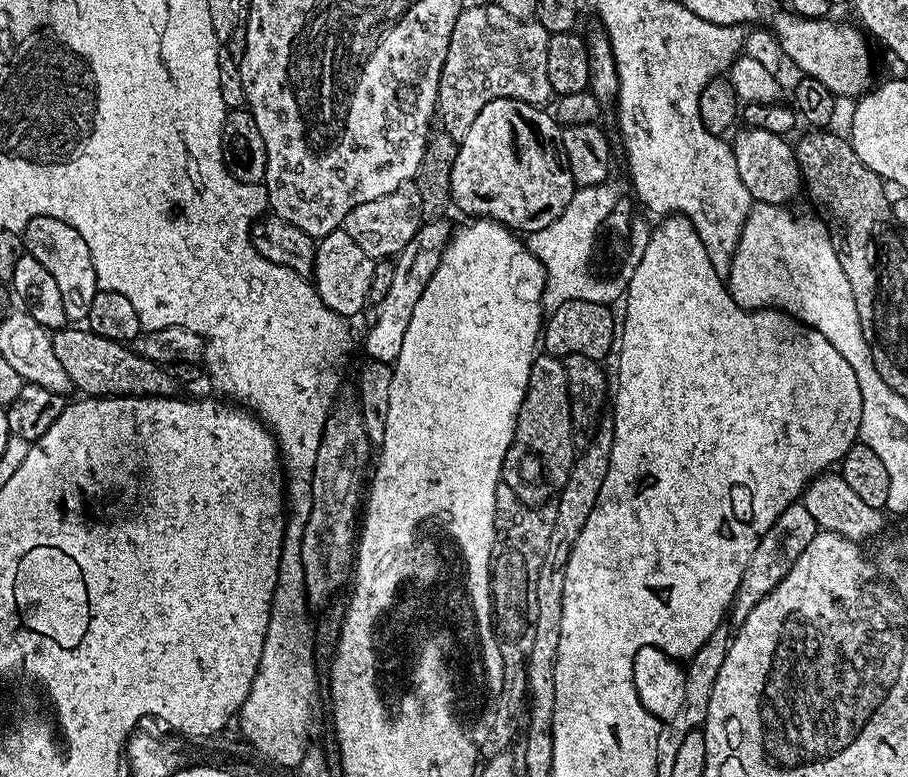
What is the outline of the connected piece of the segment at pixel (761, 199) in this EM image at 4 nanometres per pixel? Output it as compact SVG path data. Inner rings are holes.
M743 127L732 138L732 152L739 177L748 190L749 197L757 203L780 206L786 203L802 186L800 166L796 160L795 147L790 140L768 130Z

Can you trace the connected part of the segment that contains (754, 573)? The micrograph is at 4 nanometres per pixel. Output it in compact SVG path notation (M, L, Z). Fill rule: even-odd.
M801 502L786 506L786 510L782 510L774 526L770 526L770 530L766 530L766 534L758 542L758 550L754 550L754 558L750 558L742 574L740 589L736 591L736 597L730 607L730 620L732 618L733 625L739 626L750 614L750 610L754 610L754 606L762 602L762 598L766 598L766 594L770 594L770 590L774 590L774 586L782 582L782 578L786 578L802 550L806 550L809 542L816 537L817 531L814 518Z

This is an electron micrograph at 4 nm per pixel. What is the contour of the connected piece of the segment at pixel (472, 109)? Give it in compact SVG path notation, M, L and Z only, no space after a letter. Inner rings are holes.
M494 2L488 3L486 6L474 6L473 8L465 8L461 11L460 16L454 22L454 34L450 34L450 46L446 50L446 62L440 71L440 85L438 86L438 98L436 99L436 107L438 109L438 120L442 123L443 131L449 132L456 141L463 140L464 136L470 130L470 126L474 126L474 118L478 118L478 110L482 110L482 106L486 106L486 102L497 100L498 98L510 98L511 100L521 100L527 104L535 104L537 106L547 105L547 100L553 99L554 93L550 86L549 75L547 74L547 42L549 33L535 19L519 20L510 14L506 14L506 10L502 10L502 6L498 6Z

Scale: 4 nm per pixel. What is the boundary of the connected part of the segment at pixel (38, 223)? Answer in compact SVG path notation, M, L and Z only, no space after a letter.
M36 216L29 220L22 233L24 252L38 260L54 277L62 296L62 308L67 319L72 322L81 316L87 317L88 309L98 299L96 287L96 261L90 254L90 246L86 238L78 234L74 226L65 220L53 216Z

